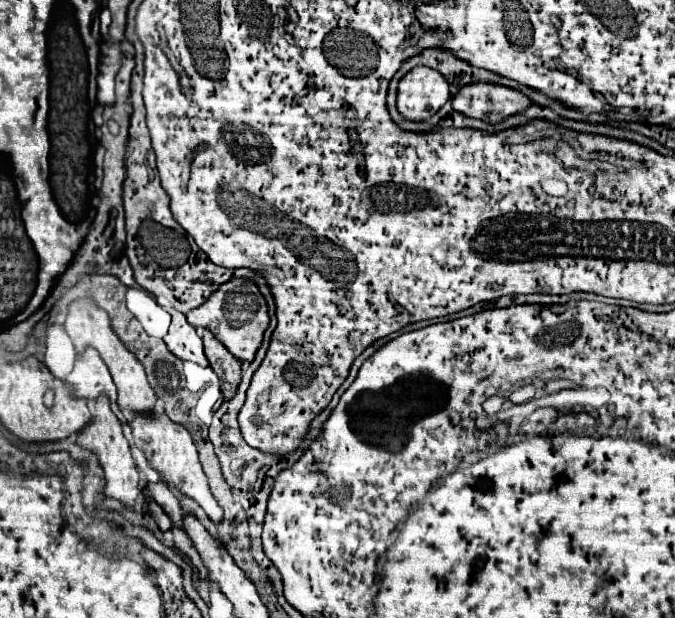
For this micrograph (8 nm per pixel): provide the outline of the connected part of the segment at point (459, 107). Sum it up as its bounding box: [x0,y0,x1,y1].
[452,81,530,123]

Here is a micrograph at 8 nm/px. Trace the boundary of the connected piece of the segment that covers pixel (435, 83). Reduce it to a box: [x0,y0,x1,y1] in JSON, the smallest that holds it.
[398,67,450,119]

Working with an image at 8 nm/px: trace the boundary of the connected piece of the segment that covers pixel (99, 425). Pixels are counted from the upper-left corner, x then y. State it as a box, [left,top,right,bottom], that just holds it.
[76,395,140,505]

